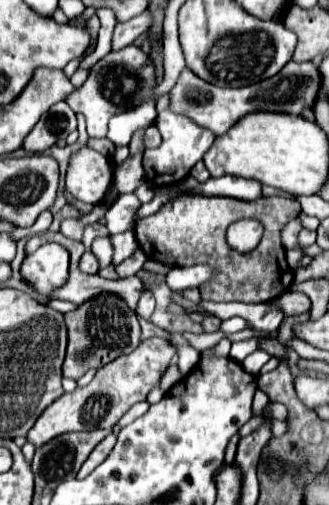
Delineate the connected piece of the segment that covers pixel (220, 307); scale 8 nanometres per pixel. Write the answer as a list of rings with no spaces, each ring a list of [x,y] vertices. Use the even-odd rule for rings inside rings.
[[[202,301],[199,307],[206,312],[218,317],[220,320],[229,317],[242,317],[248,323],[250,331],[264,331],[264,333],[276,333],[284,313],[280,309],[268,307],[266,303],[258,303],[258,305],[250,305],[243,302],[221,302]]]

